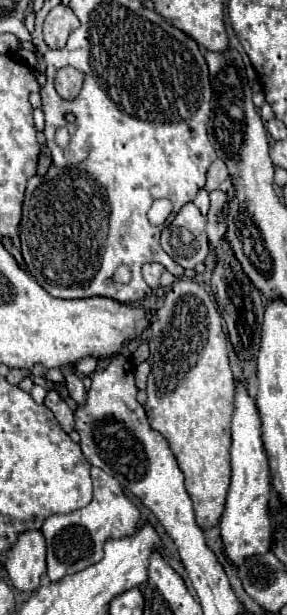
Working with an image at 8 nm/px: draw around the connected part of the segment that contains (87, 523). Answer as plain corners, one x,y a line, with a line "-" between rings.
91,467
93,477
93,499
87,507
65,513
51,515
43,523
43,537
47,541
47,575
51,581
57,581
65,575
77,573
101,559
103,543
107,537
133,535
139,523
139,509
131,503
131,499
123,493
121,483
101,471
99,467

